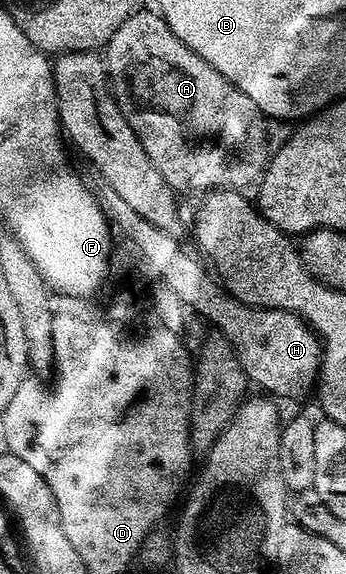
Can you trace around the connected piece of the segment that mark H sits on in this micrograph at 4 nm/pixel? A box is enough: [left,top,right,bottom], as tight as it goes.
[93,175,329,403]

